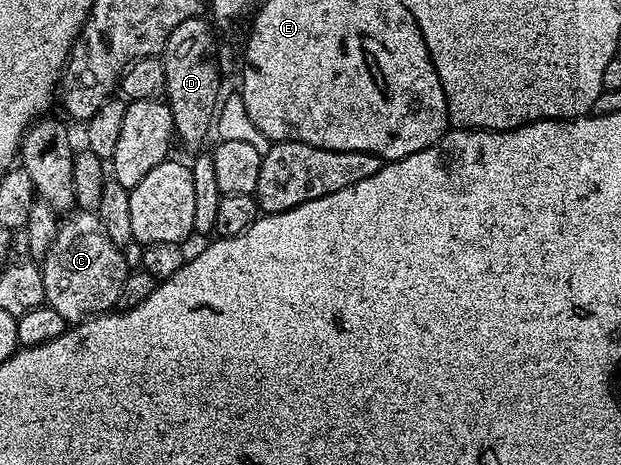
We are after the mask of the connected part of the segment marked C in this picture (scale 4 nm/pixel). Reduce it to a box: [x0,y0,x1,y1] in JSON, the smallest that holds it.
[40,210,130,325]

